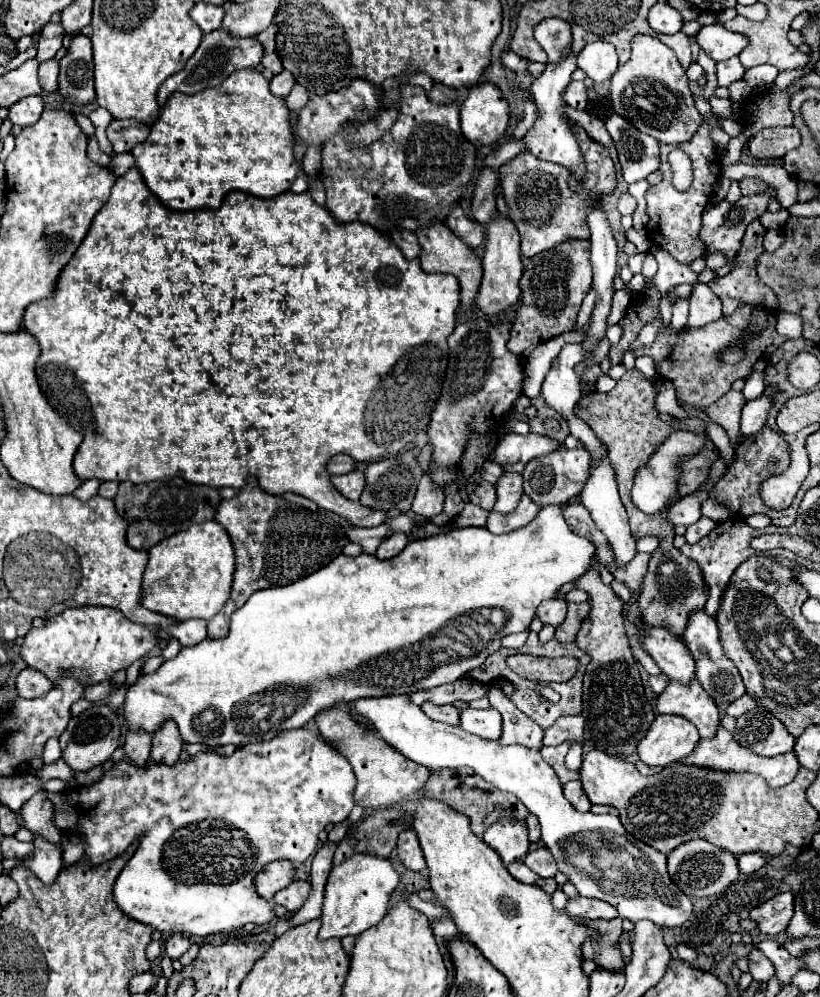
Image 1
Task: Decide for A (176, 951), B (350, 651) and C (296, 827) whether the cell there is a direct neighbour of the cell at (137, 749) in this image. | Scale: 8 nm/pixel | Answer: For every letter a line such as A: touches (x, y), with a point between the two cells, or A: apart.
A: apart
B: touches (142, 730)
C: touches (135, 764)

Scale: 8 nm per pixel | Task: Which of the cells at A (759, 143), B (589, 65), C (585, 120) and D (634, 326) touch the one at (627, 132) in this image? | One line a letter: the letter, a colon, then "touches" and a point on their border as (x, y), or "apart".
A: apart
B: apart
C: touches (608, 131)
D: apart

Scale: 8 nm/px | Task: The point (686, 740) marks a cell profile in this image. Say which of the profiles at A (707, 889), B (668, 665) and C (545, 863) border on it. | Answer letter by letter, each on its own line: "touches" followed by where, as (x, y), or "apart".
A: apart
B: apart
C: apart

